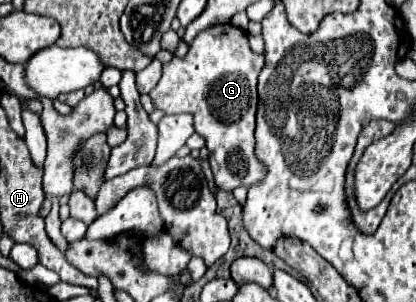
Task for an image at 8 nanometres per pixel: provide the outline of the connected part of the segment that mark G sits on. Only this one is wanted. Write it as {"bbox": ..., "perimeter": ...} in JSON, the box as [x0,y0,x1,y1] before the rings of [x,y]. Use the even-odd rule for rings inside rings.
{"bbox":[149,24,267,192],"perimeter":[[[231,24],[211,26],[197,34],[185,58],[173,56],[169,64],[163,64],[163,76],[155,90],[149,94],[159,110],[165,114],[181,114],[189,112],[195,118],[195,132],[207,140],[209,148],[209,164],[215,176],[217,188],[225,192],[233,192],[239,186],[253,186],[261,182],[267,174],[265,164],[255,156],[255,114],[257,114],[257,76],[265,64],[263,54],[255,54],[249,46],[249,34]]]}

